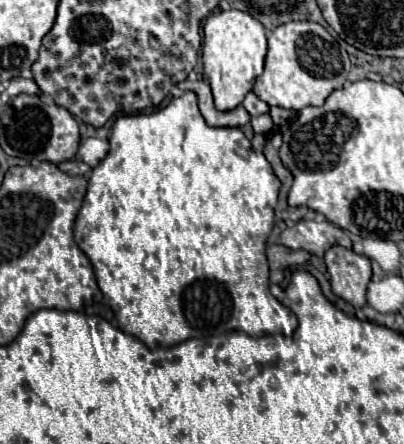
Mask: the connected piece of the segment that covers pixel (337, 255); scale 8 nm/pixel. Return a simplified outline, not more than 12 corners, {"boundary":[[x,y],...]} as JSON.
{"boundary":[[334,245],[324,255],[334,295],[366,305],[370,259]]}

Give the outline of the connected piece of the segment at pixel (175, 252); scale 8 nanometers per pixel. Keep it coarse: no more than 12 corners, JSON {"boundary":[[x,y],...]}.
{"boundary":[[192,91],[118,117],[74,225],[150,349],[292,333],[280,181]]}

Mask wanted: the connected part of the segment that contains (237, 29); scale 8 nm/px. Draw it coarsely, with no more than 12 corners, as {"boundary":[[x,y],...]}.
{"boundary":[[230,9],[206,19],[202,63],[218,111],[252,91],[266,29]]}

